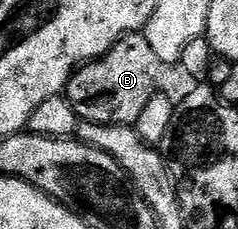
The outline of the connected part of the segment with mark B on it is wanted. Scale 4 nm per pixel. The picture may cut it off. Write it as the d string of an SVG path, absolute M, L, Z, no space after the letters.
M144 33L126 34L103 57L76 70L63 94L77 107L81 122L136 127L143 108L147 108L153 95L158 93L161 70L163 64L159 56L155 56L151 44L147 44Z

